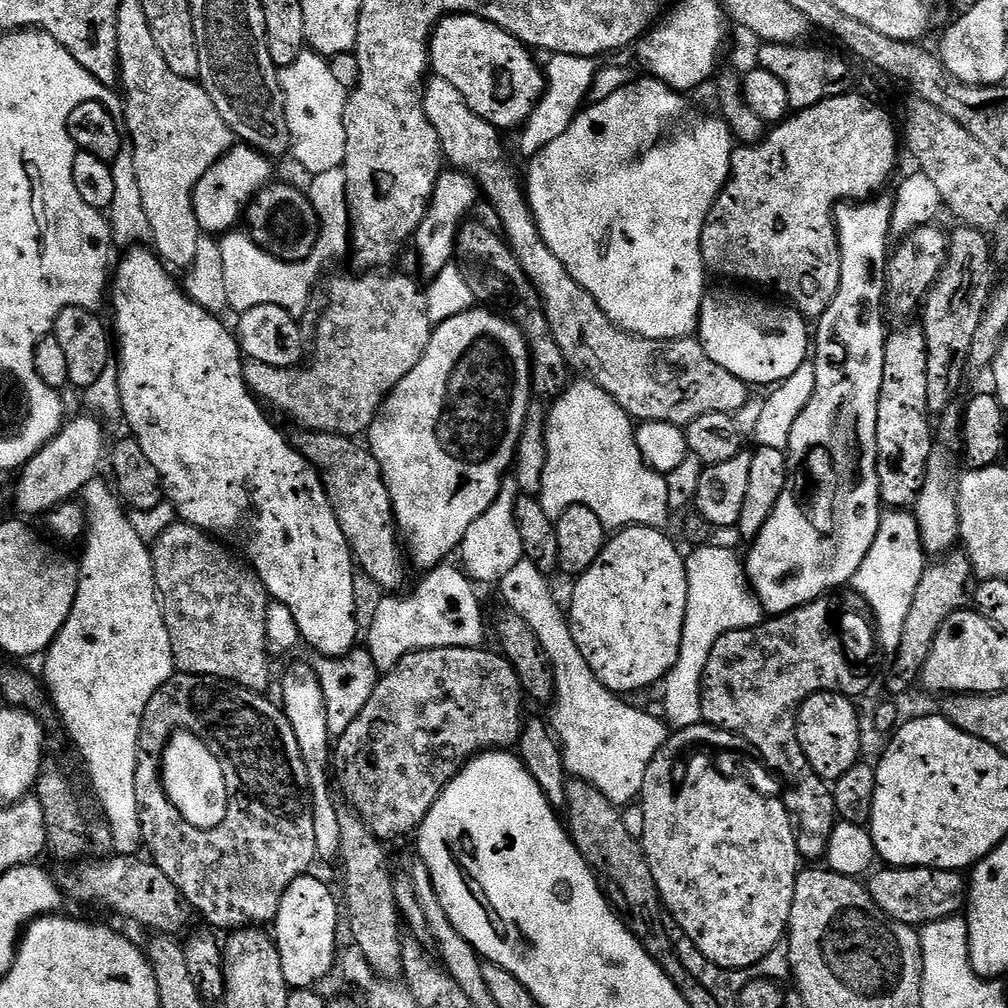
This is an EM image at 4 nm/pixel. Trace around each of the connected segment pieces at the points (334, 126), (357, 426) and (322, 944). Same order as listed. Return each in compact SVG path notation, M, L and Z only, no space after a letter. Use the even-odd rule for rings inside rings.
M305 50L290 66L279 69L278 75L284 95L290 156L312 176L326 174L326 170L343 168L346 158L344 115L349 89L334 79L331 63L315 56L311 50Z
M372 270L367 274L356 274L360 276L340 276L329 286L328 305L325 306L324 313L320 316L320 325L316 328L316 353L312 356L312 365L305 372L300 372L301 370L296 368L275 368L255 362L245 363L244 380L261 405L267 406L273 413L276 411L281 412L284 416L289 416L297 424L295 427L300 430L329 432L335 436L349 438L360 438L367 433L374 422L374 418L380 412L380 407L384 405L384 399L391 394L394 386L398 386L398 382L402 382L402 378L406 378L406 374L410 374L410 370L414 370L414 366L418 366L418 362L422 362L422 358L426 354L426 346L430 346L430 338L434 327L428 309L428 298L422 288L419 288L410 277L399 276L398 273L392 271L396 270Z
M305 874L294 878L282 894L282 906L274 921L276 949L282 958L282 974L289 989L312 990L319 980L331 974L338 964L336 935L342 932L342 908L338 896L331 892L318 877Z

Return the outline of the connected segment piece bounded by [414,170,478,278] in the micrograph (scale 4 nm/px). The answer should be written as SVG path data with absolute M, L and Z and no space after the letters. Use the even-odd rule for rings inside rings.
M455 170L441 172L438 182L434 186L432 200L428 203L426 214L414 237L420 268L428 275L428 278L439 276L441 270L453 263L456 255L456 236L460 233L465 221L469 219L468 211L475 206L476 196L478 200L476 181L471 176Z

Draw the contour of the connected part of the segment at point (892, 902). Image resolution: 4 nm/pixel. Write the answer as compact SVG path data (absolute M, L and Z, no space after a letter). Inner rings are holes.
M881 867L867 877L866 887L874 906L890 918L903 924L923 926L933 924L947 916L960 916L968 902L968 880L963 871L951 872L945 868Z

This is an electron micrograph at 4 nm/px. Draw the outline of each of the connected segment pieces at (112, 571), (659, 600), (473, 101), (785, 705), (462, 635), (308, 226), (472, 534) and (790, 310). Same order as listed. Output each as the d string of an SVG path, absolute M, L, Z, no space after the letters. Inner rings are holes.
M97 478L89 482L84 487L82 493L82 503L86 517L86 531L82 541L84 547L84 557L79 557L80 581L78 582L78 594L74 598L74 606L70 610L70 618L62 626L62 630L56 636L56 640L48 647L44 660L43 683L46 685L47 695L52 696L52 704L56 707L56 712L60 715L60 720L64 723L64 728L68 731L76 748L80 751L80 756L84 759L84 764L88 767L88 780L92 783L92 792L100 799L99 811L104 820L110 826L110 834L114 834L113 849L122 856L135 856L141 851L144 839L142 838L142 826L138 826L138 793L134 791L134 778L136 777L136 763L138 762L138 734L142 726L142 718L146 714L146 706L150 698L158 691L166 681L172 679L177 671L176 663L172 657L172 647L170 646L170 634L166 630L164 621L164 609L160 603L160 598L156 590L156 579L154 578L154 566L152 565L152 550L149 545L138 538L132 526L132 521L126 513L125 505L119 495L114 491L111 483L103 484L103 479Z
M630 527L617 531L616 536L607 541L593 564L583 573L575 577L576 585L572 588L572 609L567 609L566 615L568 624L572 627L574 642L578 642L578 650L582 650L582 658L594 670L598 682L606 686L611 692L617 694L628 694L624 692L640 692L643 688L648 688L651 684L659 685L664 677L668 675L674 662L678 662L680 657L680 647L682 646L682 630L686 622L686 602L688 601L688 565L685 563L686 556L682 551L676 549L674 541L668 537L667 531L658 528L638 528Z
M453 14L444 17L432 30L432 39L428 42L428 58L431 71L438 78L446 78L450 86L455 86L466 98L466 106L478 114L486 122L490 122L495 128L507 130L507 128L519 129L524 126L535 110L536 104L543 98L545 91L545 73L541 65L536 65L533 53L522 43L518 36L511 36L506 30L494 26L477 16L465 16Z
M844 594L822 596L801 608L773 615L753 628L722 634L714 642L714 650L710 650L702 678L703 723L735 734L788 783L782 799L796 829L796 845L804 862L820 862L827 857L830 834L837 826L838 817L829 781L814 774L810 762L806 762L806 754L802 754L802 746L798 746L798 710L806 698L819 692L840 692L843 696L859 698L871 690L876 680L878 637L868 604L855 594L840 595Z
M445 562L437 565L433 569L429 569L425 573L426 578L419 584L418 588L414 592L414 595L408 598L402 598L403 596L384 596L382 597L384 599L377 604L372 616L372 625L368 628L368 643L366 643L366 649L368 650L370 657L373 658L374 666L380 674L394 670L394 666L398 666L398 662L402 662L402 658L406 658L406 654L410 654L411 652L426 650L427 648L478 648L485 643L483 641L484 616L482 614L476 592L467 576L451 564L452 563L450 562Z
M269 183L268 187L253 197L246 209L246 231L259 248L279 260L305 260L314 250L316 238L320 235L320 220L301 189L299 192L288 184L276 183Z
M505 479L490 510L486 510L482 518L476 519L470 530L466 530L466 538L462 538L458 549L458 557L460 556L461 562L464 563L470 579L477 580L480 584L499 585L500 580L506 578L508 571L524 559L522 538L518 535L518 522L514 522L514 506L521 494L515 479Z
M709 291L700 307L699 342L713 362L718 362L722 370L730 370L734 378L744 381L745 384L781 385L802 366L804 360L809 359L810 324L795 308L780 304L771 304L770 301L763 300L760 296L751 296L748 292Z

